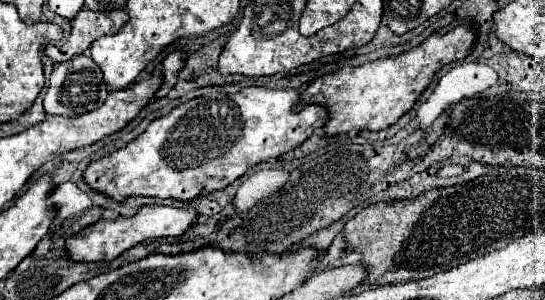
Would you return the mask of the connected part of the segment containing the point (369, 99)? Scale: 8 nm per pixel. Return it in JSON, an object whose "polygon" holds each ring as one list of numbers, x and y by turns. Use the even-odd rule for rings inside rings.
{"polygon":[[458,24,454,28,444,28,432,34,418,48,376,62,368,62,362,66,344,66,334,74,318,78,300,90,300,100,304,104,320,104,328,110,328,122,324,124,324,136,346,134,354,128,358,130,384,130,392,126,400,116,404,116,420,98,420,94,428,88,434,74,450,64,464,60,474,44,476,34,466,24]]}

